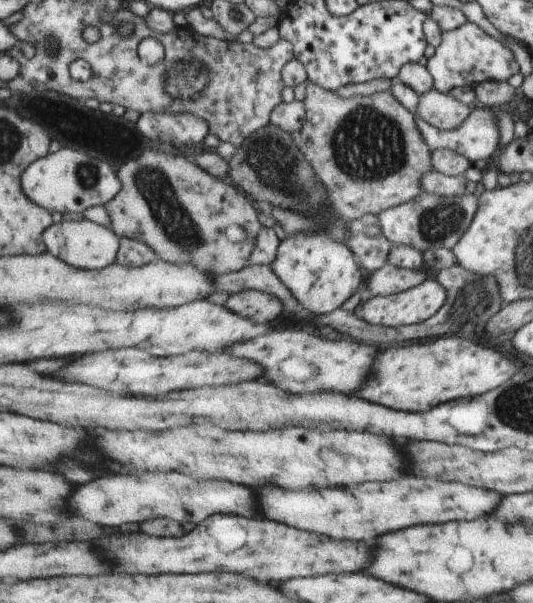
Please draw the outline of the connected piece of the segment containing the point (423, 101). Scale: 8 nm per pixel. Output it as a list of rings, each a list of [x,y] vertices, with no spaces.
[[[433,88],[418,98],[415,114],[435,128],[450,131],[457,129],[473,112],[472,106],[465,106],[453,96],[445,96]]]

